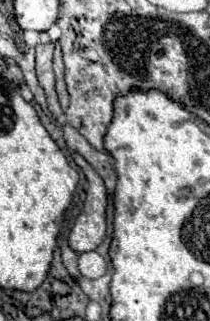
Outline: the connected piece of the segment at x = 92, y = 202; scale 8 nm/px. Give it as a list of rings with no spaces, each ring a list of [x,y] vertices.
[[[73,153],[73,159],[83,169],[83,173],[89,181],[89,189],[87,189],[85,205],[69,233],[69,247],[75,253],[85,253],[85,251],[97,249],[97,245],[105,237],[107,193],[105,193],[105,185],[101,181],[101,177],[93,171],[93,167],[79,153]]]

